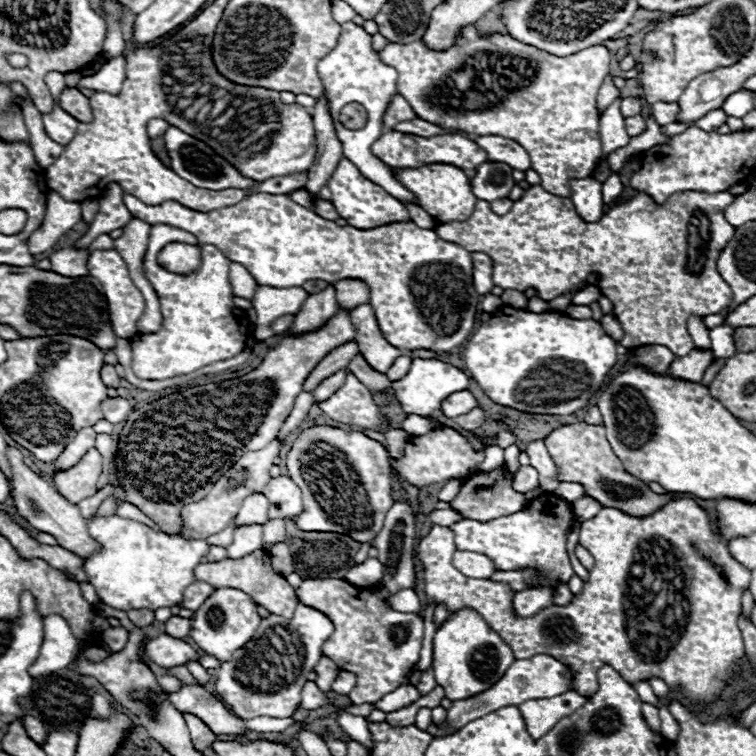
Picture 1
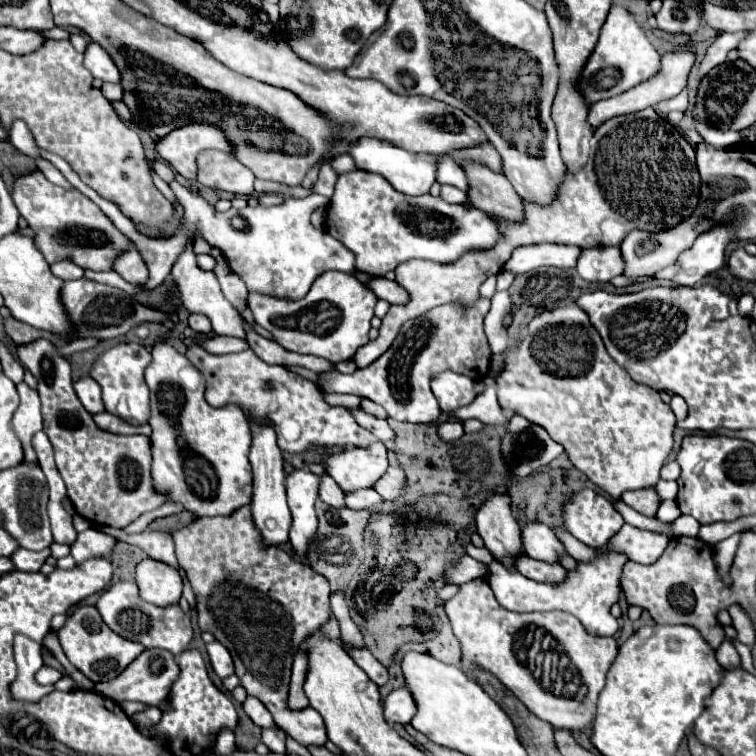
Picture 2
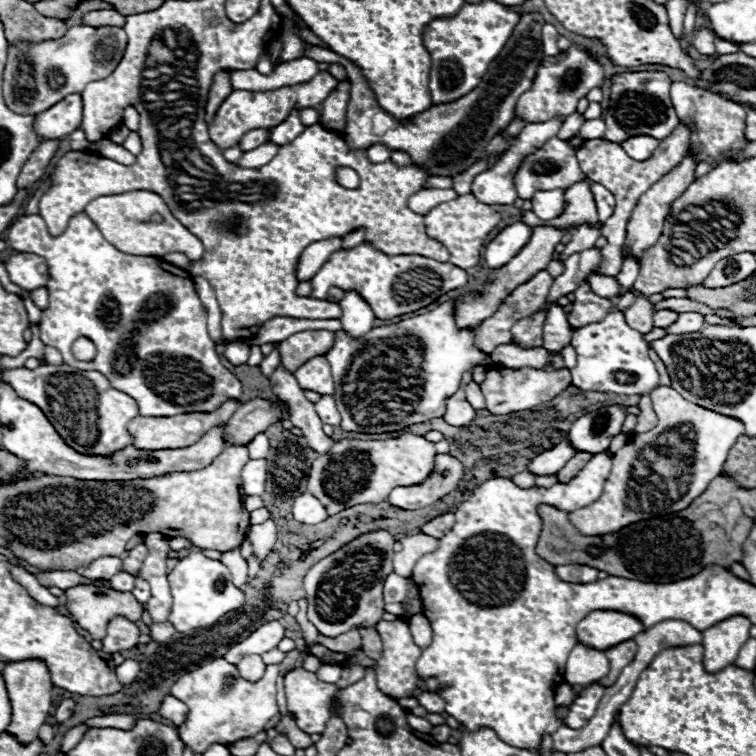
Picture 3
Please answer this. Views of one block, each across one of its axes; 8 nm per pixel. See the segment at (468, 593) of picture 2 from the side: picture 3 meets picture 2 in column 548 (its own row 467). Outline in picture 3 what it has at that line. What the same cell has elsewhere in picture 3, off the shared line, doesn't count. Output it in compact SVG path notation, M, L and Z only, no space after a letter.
M658 386L650 396L658 416L656 428L630 436L628 444L612 456L614 464L602 496L594 504L570 512L570 522L586 536L616 532L632 522L688 508L714 478L722 476L730 448L744 434L744 424L738 418L720 416L688 402L672 386Z

